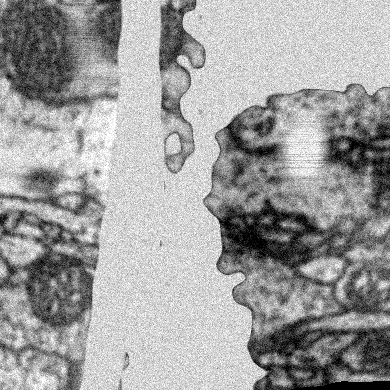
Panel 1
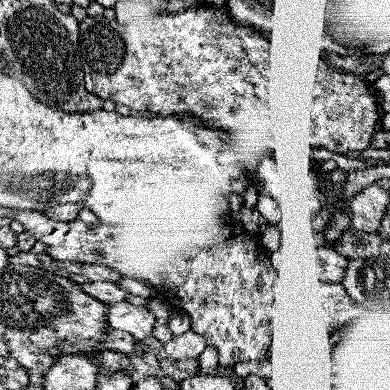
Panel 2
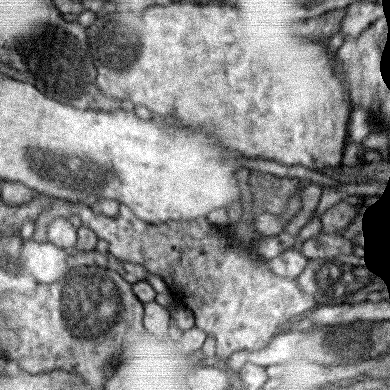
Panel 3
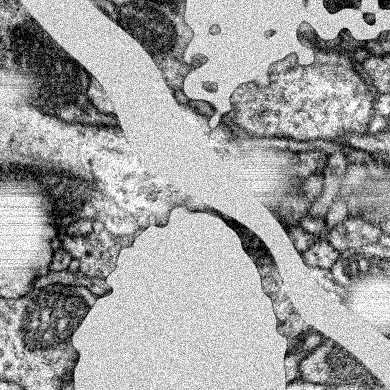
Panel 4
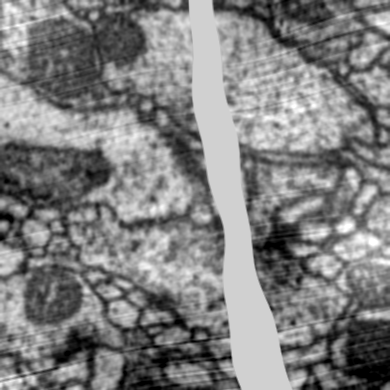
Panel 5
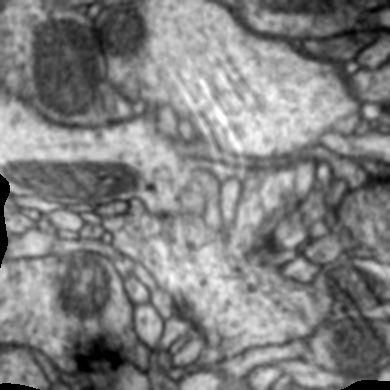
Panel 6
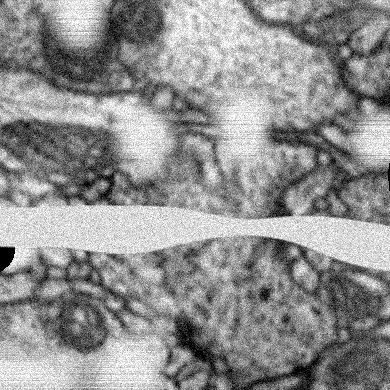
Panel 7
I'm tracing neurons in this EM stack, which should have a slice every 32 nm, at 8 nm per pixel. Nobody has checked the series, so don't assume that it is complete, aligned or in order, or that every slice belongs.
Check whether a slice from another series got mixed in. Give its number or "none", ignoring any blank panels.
none

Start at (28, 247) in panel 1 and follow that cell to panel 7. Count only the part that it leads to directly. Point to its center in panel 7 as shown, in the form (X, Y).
(6, 289)

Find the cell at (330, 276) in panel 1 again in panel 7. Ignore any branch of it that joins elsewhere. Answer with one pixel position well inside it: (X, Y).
(304, 274)

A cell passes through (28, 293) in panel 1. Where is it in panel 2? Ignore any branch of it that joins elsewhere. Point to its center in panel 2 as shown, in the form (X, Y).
(28, 313)

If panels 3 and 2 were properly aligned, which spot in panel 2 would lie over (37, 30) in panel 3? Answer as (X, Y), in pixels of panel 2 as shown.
(30, 15)

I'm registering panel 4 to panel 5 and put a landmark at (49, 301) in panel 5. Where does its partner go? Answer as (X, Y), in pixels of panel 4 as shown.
(49, 322)

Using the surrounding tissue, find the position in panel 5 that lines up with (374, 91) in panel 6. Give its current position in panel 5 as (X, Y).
(373, 96)

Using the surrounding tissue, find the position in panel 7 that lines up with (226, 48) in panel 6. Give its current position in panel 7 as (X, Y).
(240, 39)

